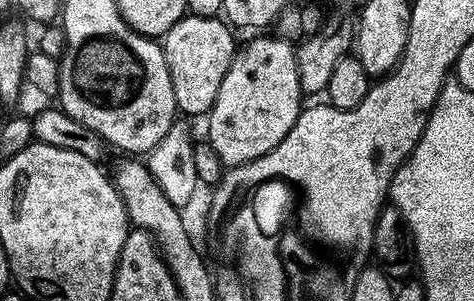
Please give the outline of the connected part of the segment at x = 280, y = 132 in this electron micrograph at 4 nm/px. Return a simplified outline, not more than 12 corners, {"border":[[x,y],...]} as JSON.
{"border":[[295,45],[235,51],[210,107],[212,150],[247,164],[304,107]]}

